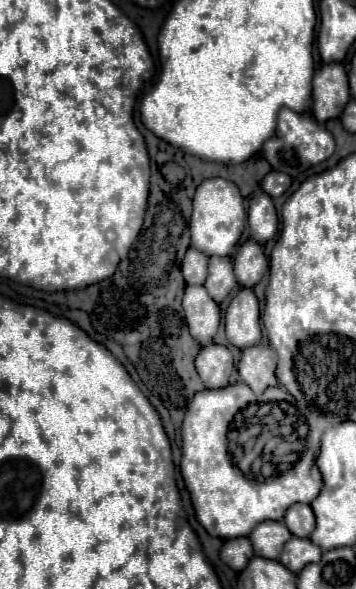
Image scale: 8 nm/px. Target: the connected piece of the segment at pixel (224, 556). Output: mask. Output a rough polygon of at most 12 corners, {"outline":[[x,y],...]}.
{"outline":[[248,537],[222,545],[220,559],[234,571],[242,571],[254,549]]}

